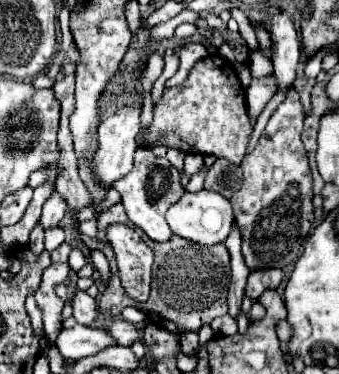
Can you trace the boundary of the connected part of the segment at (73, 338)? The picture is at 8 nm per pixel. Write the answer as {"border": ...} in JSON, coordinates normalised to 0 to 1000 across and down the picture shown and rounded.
{"border":[[[218,872],[206,882],[183,882],[171,893],[171,936],[189,957],[260,957],[277,952],[289,941],[301,941],[301,930],[319,930],[324,920],[348,920],[313,882],[289,882],[289,877],[265,877],[265,872]]]}

